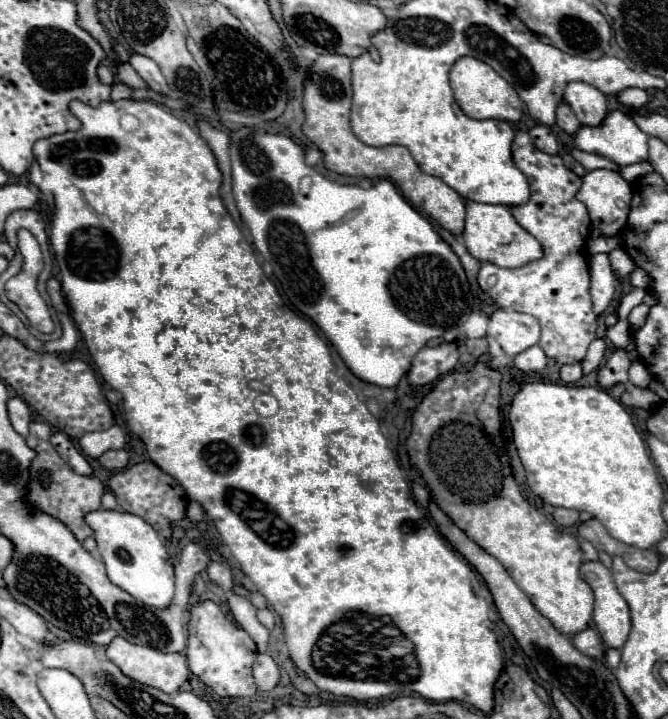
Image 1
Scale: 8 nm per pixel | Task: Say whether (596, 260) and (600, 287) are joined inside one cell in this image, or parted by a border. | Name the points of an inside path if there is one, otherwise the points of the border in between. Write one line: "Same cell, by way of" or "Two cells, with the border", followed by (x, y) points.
Same cell, by way of (598, 274)

